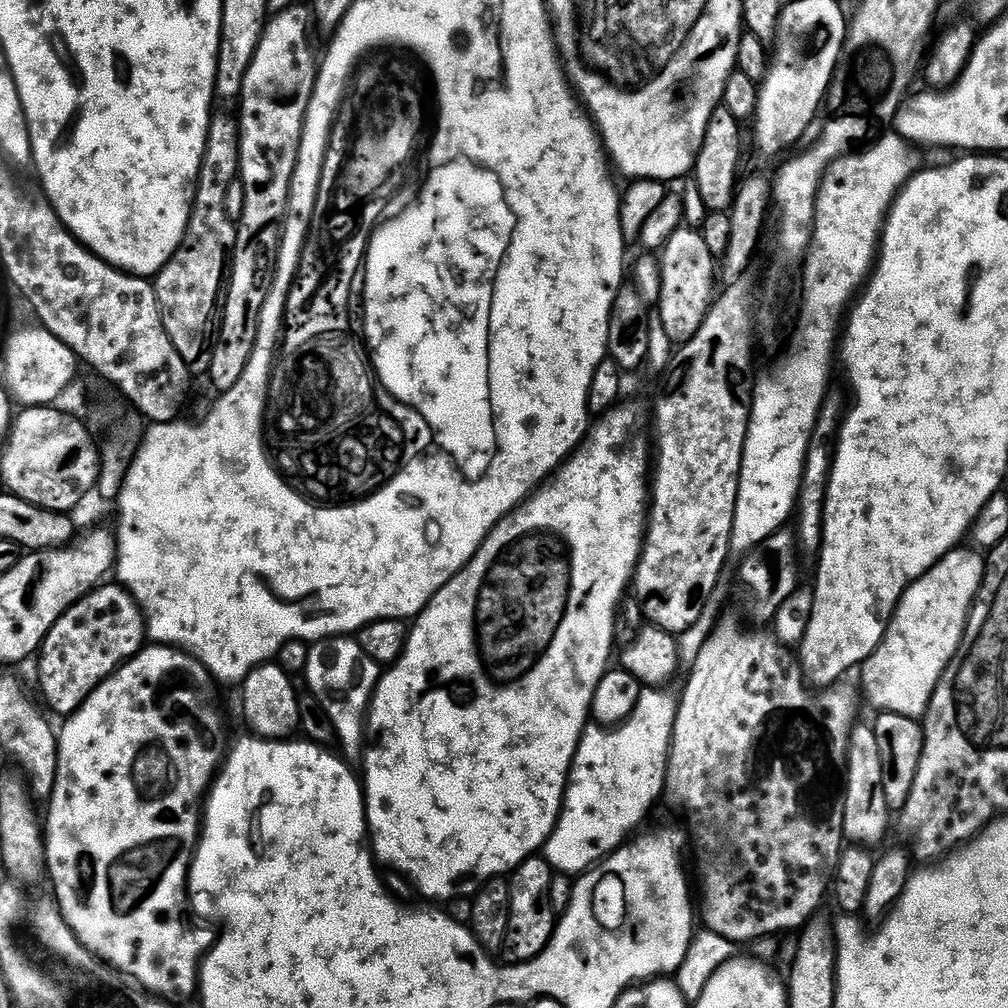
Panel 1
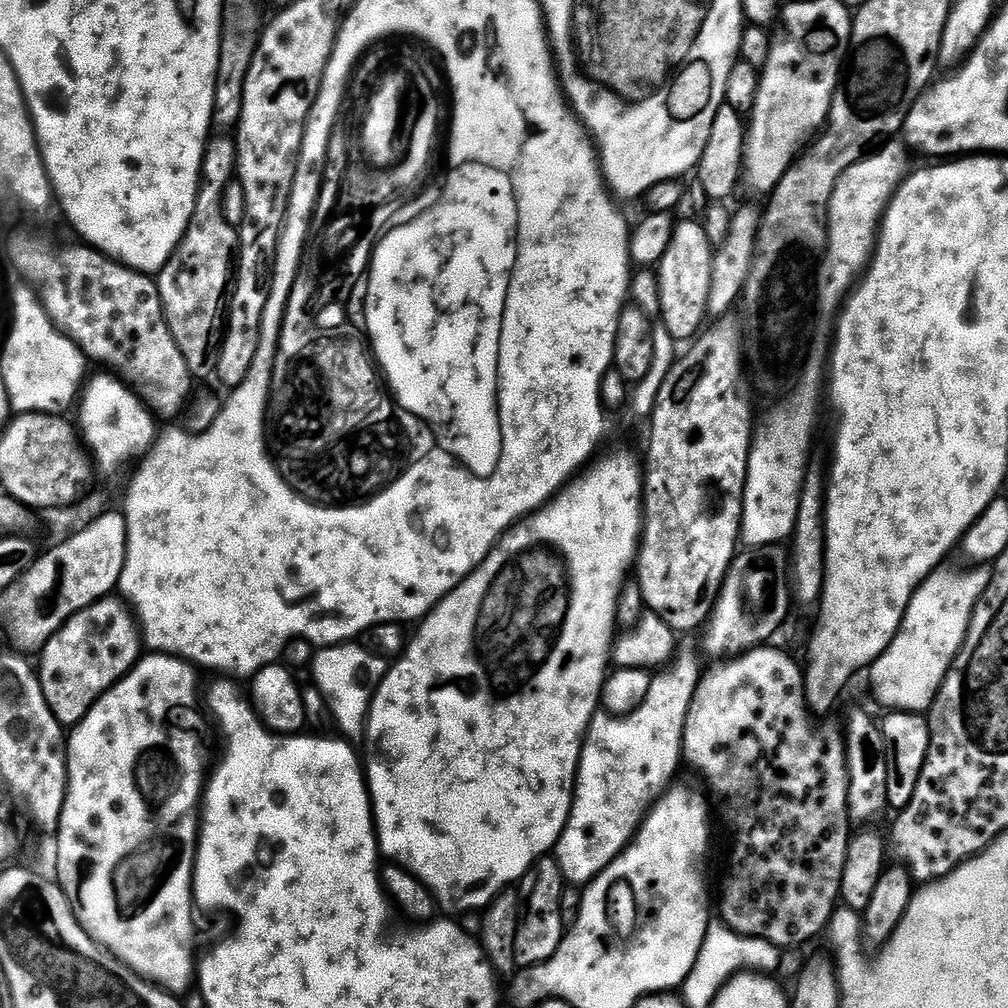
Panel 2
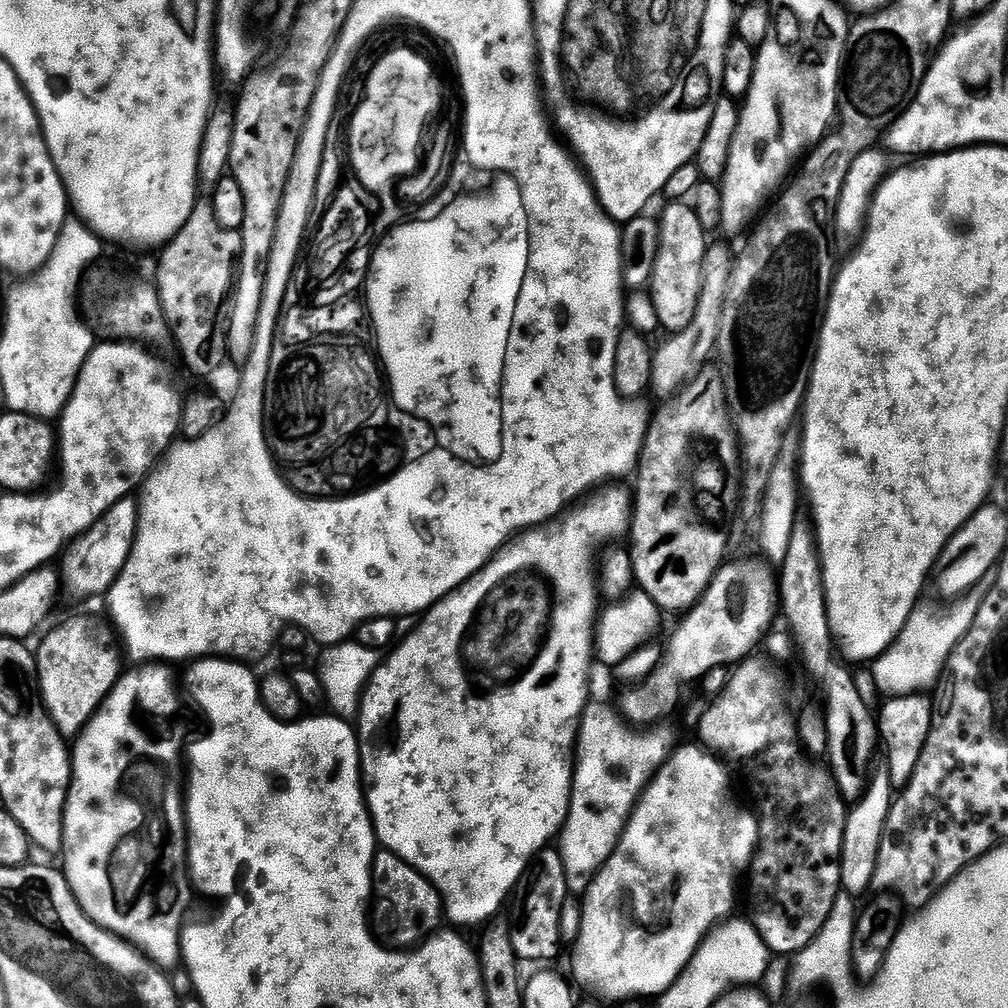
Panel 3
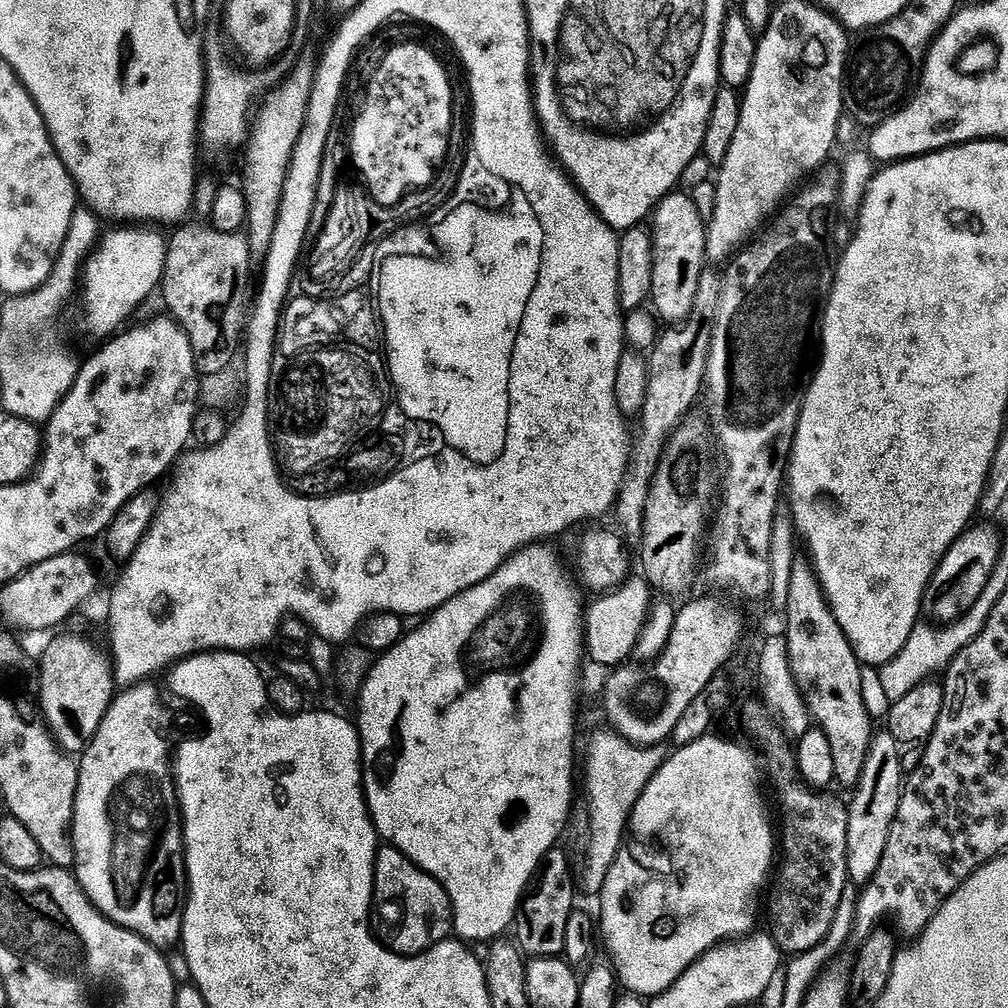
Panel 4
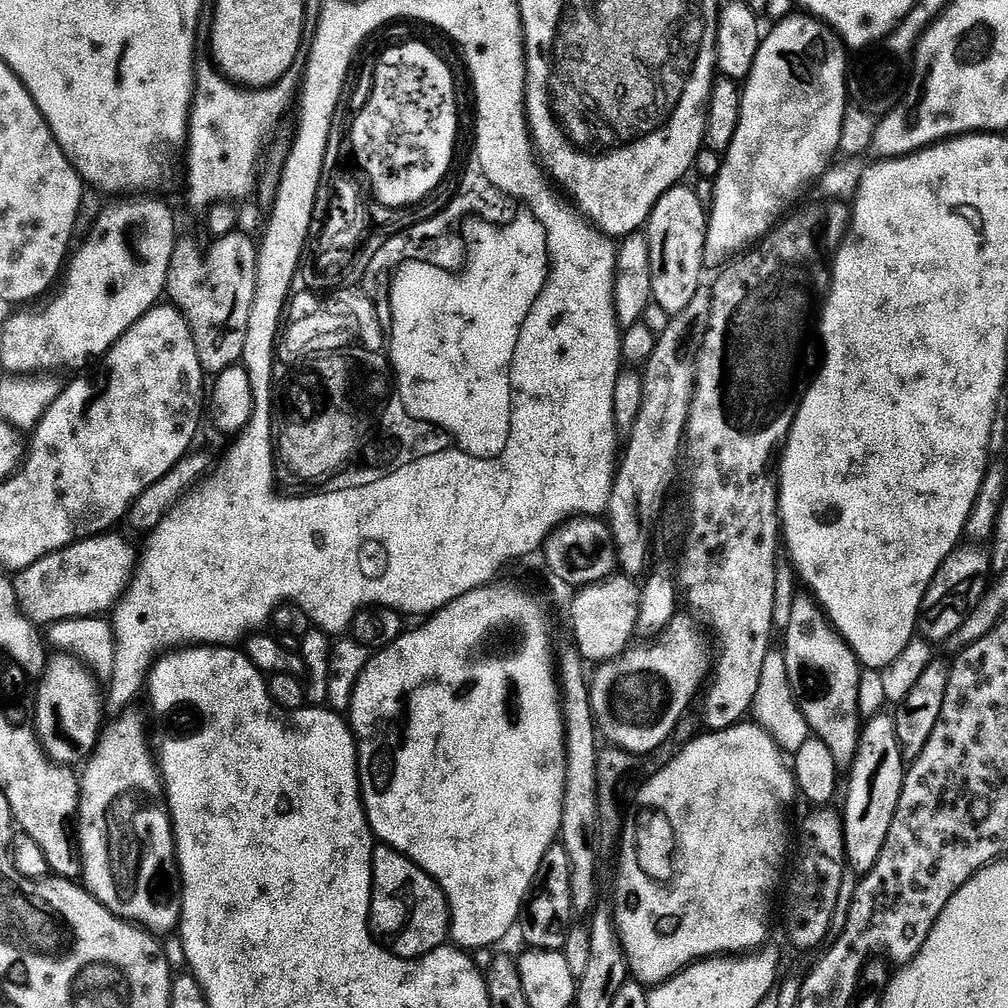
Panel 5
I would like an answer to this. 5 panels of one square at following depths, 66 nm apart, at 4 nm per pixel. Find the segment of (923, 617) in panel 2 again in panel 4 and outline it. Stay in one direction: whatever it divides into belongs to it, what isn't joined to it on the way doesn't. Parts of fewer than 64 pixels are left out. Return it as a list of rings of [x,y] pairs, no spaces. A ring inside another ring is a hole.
[[[968,610],[963,613],[959,622],[949,623],[944,627],[936,627],[931,623],[917,623],[916,628],[910,634],[910,638],[906,638],[906,646],[902,646],[902,650],[893,660],[883,665],[879,669],[882,687],[886,690],[886,697],[892,702],[906,698],[906,694],[910,694],[910,690],[914,690],[918,685],[925,683],[935,672],[943,673],[951,664],[953,658],[968,645],[969,640],[976,635],[977,631],[984,626],[986,619],[985,613],[977,610]]]

